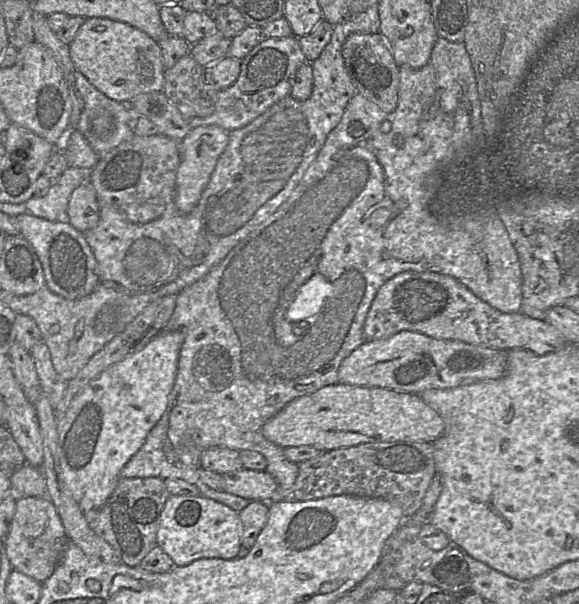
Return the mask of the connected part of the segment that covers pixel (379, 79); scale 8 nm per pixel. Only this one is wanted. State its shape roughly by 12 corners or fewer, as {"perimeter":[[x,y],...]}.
{"perimeter":[[353,33],[342,56],[356,90],[384,112],[399,67],[381,34]]}

